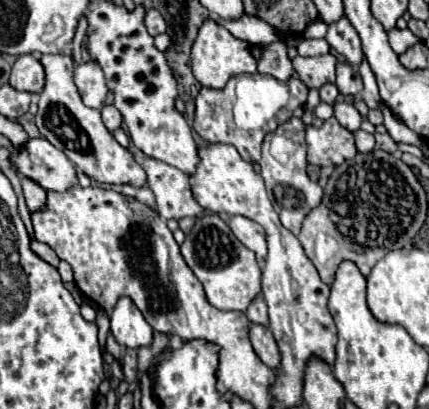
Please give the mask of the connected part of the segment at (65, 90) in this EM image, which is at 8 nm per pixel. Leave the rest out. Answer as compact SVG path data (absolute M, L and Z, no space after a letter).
M43 55L41 63L47 73L47 83L39 97L37 129L55 147L59 147L87 177L97 183L107 185L133 185L143 187L147 183L147 173L135 161L127 147L121 147L111 131L103 125L101 113L87 107L73 83L73 59L67 55Z

